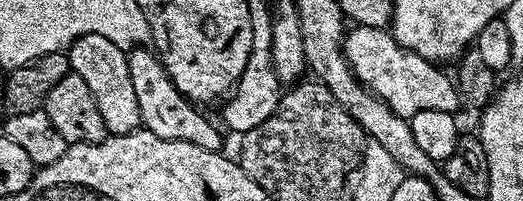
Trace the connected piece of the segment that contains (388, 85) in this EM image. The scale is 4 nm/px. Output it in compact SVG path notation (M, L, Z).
M352 26L343 41L343 55L356 79L402 119L409 121L425 109L455 113L461 106L460 93L452 76L414 51L404 51L390 30Z

